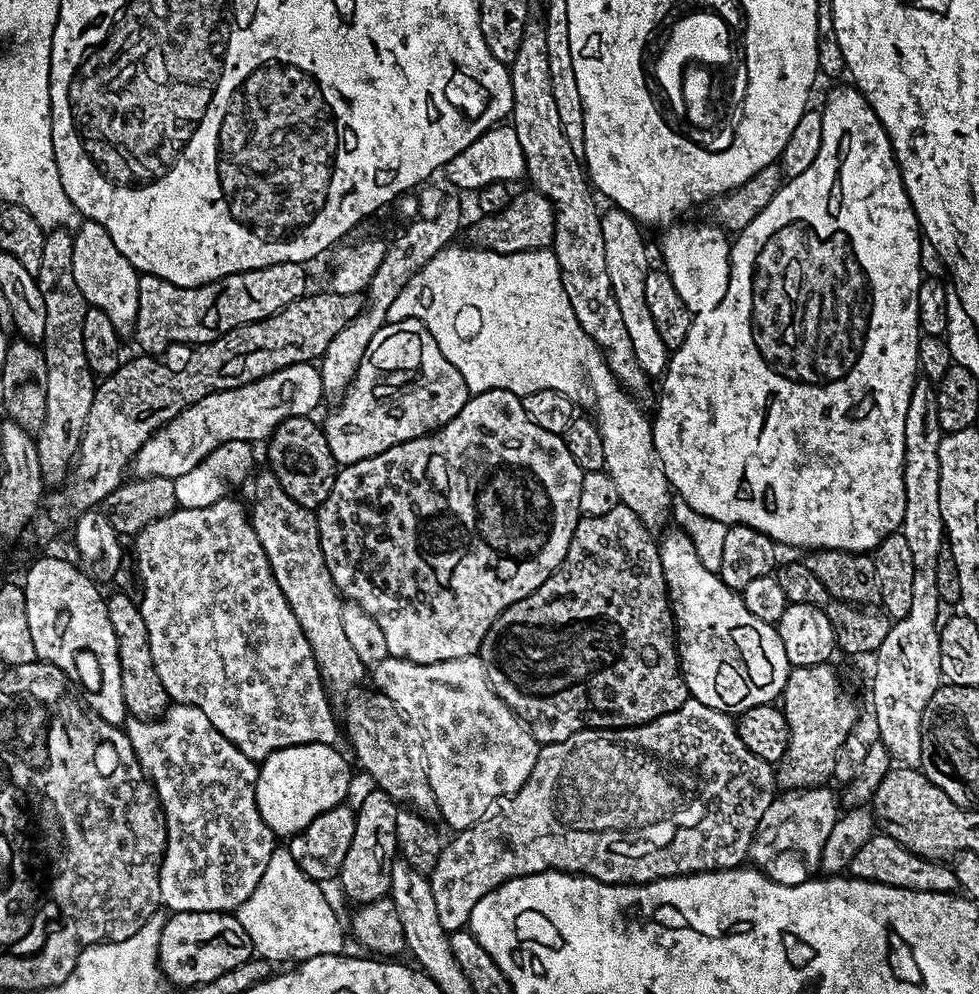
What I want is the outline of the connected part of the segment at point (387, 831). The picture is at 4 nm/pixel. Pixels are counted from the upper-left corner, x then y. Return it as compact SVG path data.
M376 787L362 802L362 806L356 809L356 821L354 822L354 838L350 841L350 851L346 853L346 859L342 862L342 870L338 877L338 884L344 887L344 892L353 900L353 905L369 904L375 900L385 899L391 893L390 872L392 861L397 859L396 847L396 813L398 805L391 800L381 788Z

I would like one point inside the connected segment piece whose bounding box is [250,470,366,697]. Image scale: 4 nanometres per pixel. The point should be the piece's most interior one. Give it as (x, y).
(288, 531)

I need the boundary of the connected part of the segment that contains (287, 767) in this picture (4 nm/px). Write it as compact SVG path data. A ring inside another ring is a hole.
M299 744L270 753L259 765L256 774L258 810L265 826L277 837L295 836L310 826L318 814L326 814L326 810L347 801L354 772L348 769L349 757L344 757L338 749L330 744Z

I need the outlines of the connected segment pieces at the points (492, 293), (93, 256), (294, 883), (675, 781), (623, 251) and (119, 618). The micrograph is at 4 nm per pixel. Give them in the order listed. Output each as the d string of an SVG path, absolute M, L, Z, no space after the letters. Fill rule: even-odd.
M471 246L456 247L443 248L414 274L414 278L410 278L410 282L406 282L402 294L398 294L390 305L389 321L421 320L434 342L438 342L438 350L442 350L446 362L462 374L462 382L466 382L469 393L506 390L523 398L526 394L534 394L534 390L558 390L576 400L580 394L590 392L596 412L594 419L603 438L605 471L617 487L620 503L638 514L649 532L659 533L668 520L672 491L664 468L656 458L651 421L614 378L600 347L574 318L570 298L566 298L566 286L562 286L556 255L547 248L494 253Z
M84 220L75 229L72 237L74 246L74 282L78 282L78 290L93 308L101 308L114 324L114 330L121 338L133 335L138 318L138 282L141 273L126 258L122 258L122 250L114 246L110 234L98 226L98 222Z
M278 846L272 852L266 873L255 891L234 914L261 959L274 964L290 961L297 964L314 957L341 955L345 951L348 939L345 925L343 928L321 888L317 881L298 874L293 855L286 846Z
M689 698L678 710L651 720L649 724L635 724L633 728L587 728L566 738L566 742L543 745L534 762L534 770L530 770L530 778L526 778L524 785L507 797L503 805L505 808L501 812L493 811L477 824L457 831L453 835L456 837L445 843L437 865L428 876L434 890L438 918L450 934L459 932L467 925L474 906L478 906L482 897L508 880L539 872L575 872L582 876L593 876L595 880L607 884L649 884L667 876L689 876L699 872L714 872L717 868L739 868L748 860L748 851L758 822L762 822L762 814L766 814L770 802L777 795L778 785L773 765L755 756L746 742L742 742L735 719L727 711L719 712L697 700Z
M615 206L609 209L609 212L605 211L601 215L600 225L602 226L602 242L606 242L606 274L610 274L610 286L614 286L614 302L618 302L618 311L622 313L622 322L630 334L630 343L634 346L634 358L638 358L638 366L642 366L642 370L649 378L660 378L668 368L670 350L666 342L662 342L662 337L658 334L658 326L654 326L654 318L646 307L646 274L650 270L650 264L648 264L648 248L644 245L643 234L640 233L642 228L630 214L626 214L622 209Z
M113 591L113 596L107 597L108 613L110 614L110 626L114 626L114 634L118 642L118 662L122 670L122 698L126 702L129 713L137 721L147 722L164 715L170 707L170 701L166 690L162 686L162 678L158 678L158 670L154 670L154 657L150 655L150 634L146 630L146 618L142 618L142 610L139 603L127 592Z

